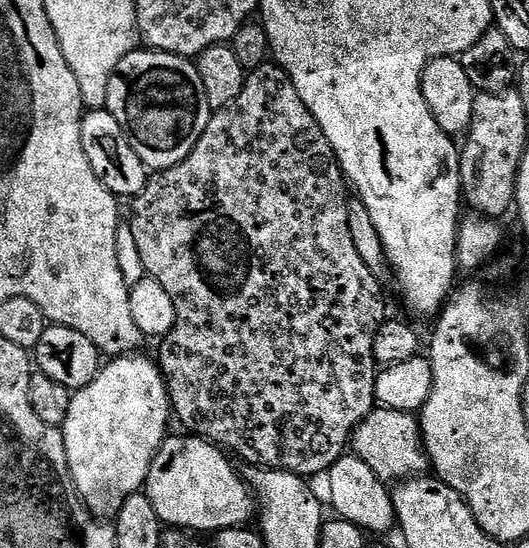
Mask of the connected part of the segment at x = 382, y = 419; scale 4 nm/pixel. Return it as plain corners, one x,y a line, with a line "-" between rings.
375,407
374,411
367,414
358,423
358,427
353,429
352,436
354,436
353,455
364,461
383,482
391,482
390,480
396,482
407,474
422,474
427,471
428,461
422,446
420,424
409,412

